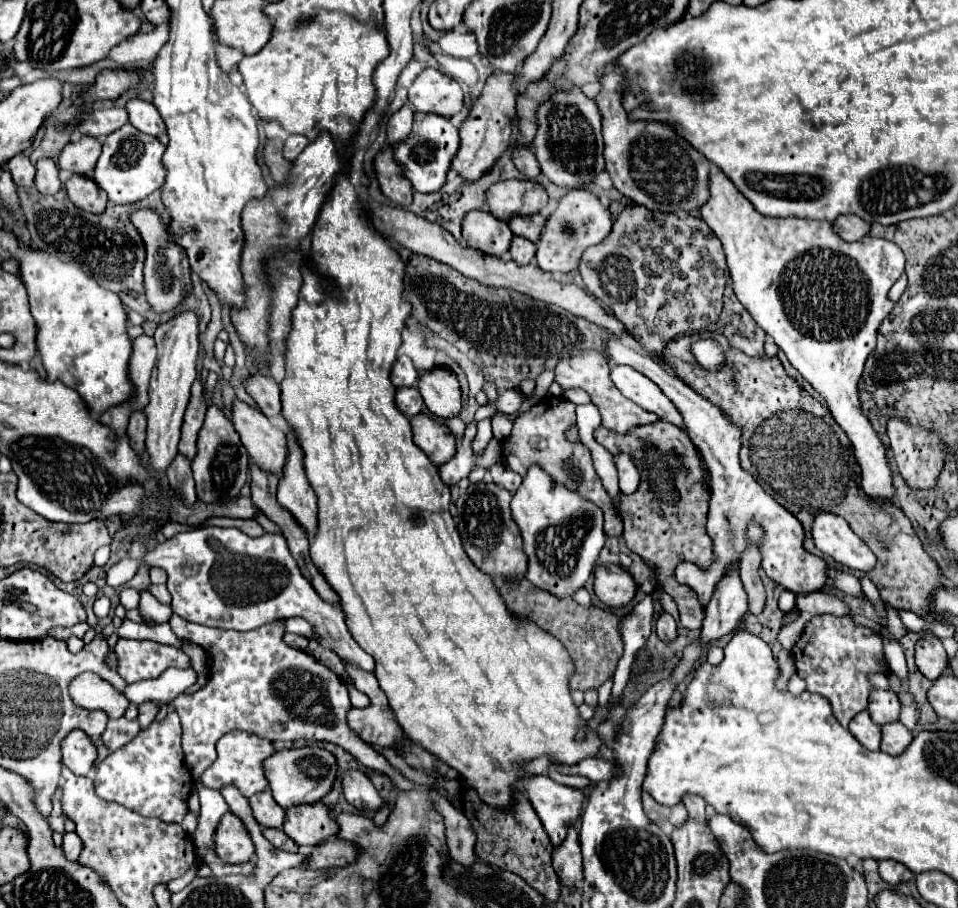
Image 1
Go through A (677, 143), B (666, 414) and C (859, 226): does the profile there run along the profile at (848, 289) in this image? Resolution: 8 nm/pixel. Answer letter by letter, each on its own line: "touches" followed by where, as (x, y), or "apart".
A: touches (709, 190)
B: apart
C: touches (844, 239)

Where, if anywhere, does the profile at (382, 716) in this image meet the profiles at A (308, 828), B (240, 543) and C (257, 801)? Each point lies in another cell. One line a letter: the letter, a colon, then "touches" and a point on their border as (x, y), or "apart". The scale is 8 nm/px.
A: apart
B: touches (359, 669)
C: apart

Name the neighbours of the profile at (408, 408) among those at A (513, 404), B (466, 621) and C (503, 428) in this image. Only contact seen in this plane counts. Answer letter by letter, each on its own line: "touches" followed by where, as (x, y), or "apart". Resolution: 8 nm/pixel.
A: apart
B: touches (398, 408)
C: apart

